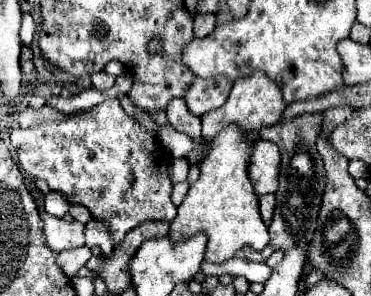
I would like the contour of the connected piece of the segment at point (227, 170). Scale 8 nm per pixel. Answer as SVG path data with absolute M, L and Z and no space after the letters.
M228 126L212 140L212 150L200 164L200 180L190 186L184 202L178 206L176 218L170 222L168 238L172 242L182 242L198 232L206 234L206 262L224 264L236 256L242 246L252 246L262 250L268 246L270 236L266 224L258 212L258 196L248 178L248 154L252 152L252 142L246 140L246 132Z

